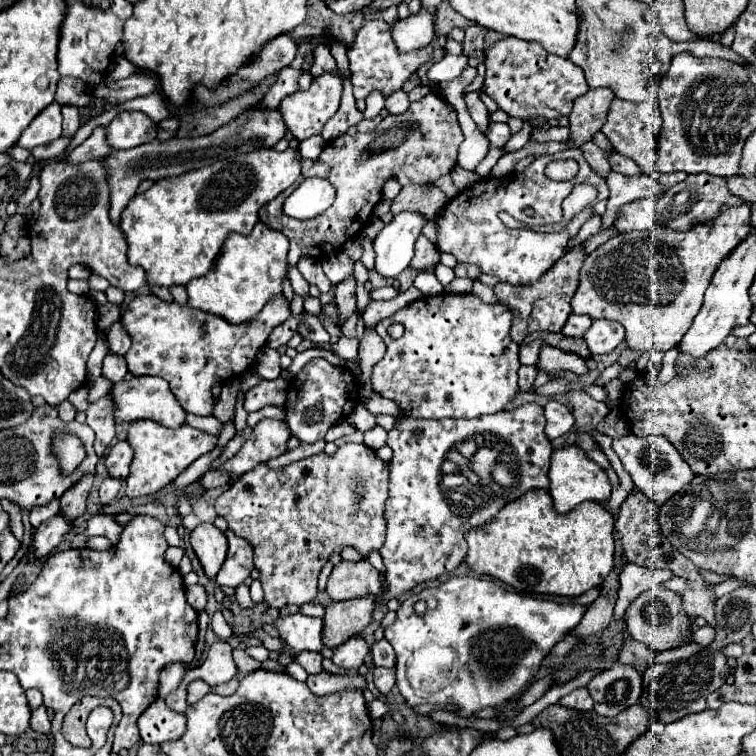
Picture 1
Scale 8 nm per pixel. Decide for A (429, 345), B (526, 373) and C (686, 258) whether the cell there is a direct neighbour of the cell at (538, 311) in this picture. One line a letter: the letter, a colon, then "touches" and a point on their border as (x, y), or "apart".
A: touches (511, 321)
B: apart
C: touches (578, 284)

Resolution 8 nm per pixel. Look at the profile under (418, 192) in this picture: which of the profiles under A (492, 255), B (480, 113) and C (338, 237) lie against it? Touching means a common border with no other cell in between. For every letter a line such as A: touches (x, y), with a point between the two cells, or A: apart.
A: touches (443, 211)
B: apart
C: touches (412, 185)

